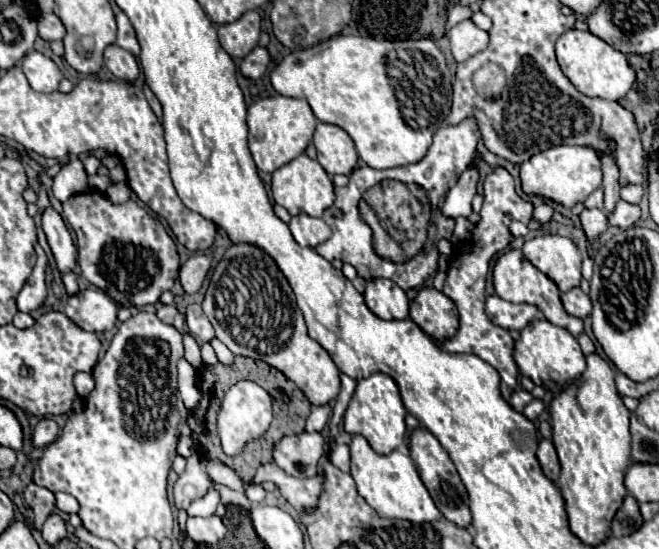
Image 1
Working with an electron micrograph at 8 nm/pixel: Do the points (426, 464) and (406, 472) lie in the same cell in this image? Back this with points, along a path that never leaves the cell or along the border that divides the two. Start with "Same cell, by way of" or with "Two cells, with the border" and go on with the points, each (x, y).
Two cells, with the border (406, 451), (413, 459), (423, 484), (427, 487), (433, 502), (435, 502), (435, 506), (441, 511), (444, 519)

